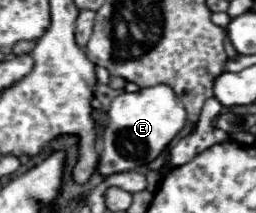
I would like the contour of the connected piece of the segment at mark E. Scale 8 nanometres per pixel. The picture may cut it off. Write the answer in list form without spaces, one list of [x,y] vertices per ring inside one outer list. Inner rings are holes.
[[[128,82],[125,92],[127,93],[121,93],[119,97],[113,99],[107,113],[109,123],[103,131],[103,151],[97,167],[97,173],[103,177],[121,171],[139,169],[155,161],[173,141],[173,137],[183,129],[187,119],[181,101],[177,99],[177,95],[169,85],[140,89],[134,83]]]

